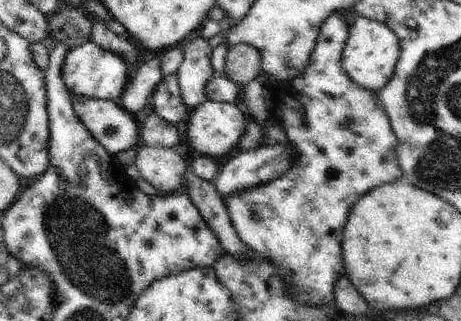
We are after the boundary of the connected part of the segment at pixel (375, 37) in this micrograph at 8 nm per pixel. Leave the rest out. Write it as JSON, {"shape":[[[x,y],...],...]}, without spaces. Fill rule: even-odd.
{"shape":[[[359,17],[349,29],[341,67],[355,84],[377,93],[393,78],[399,57],[399,37],[385,24]]]}

